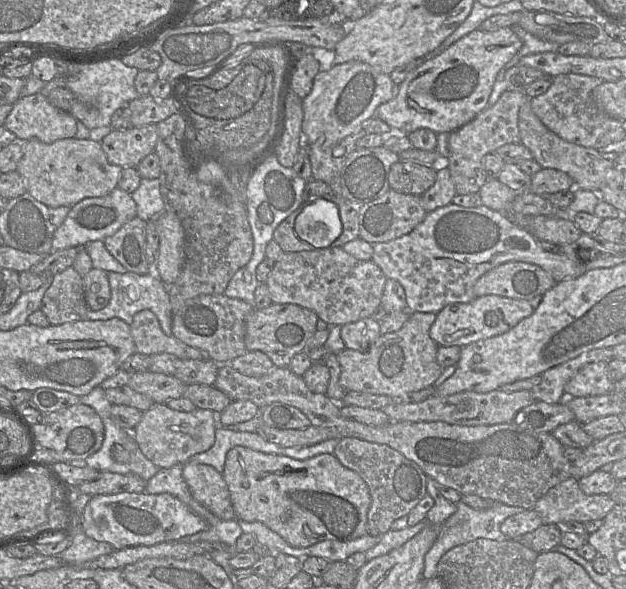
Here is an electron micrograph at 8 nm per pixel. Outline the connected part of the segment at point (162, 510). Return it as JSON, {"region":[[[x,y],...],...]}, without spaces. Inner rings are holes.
{"region":[[[123,492],[93,496],[84,508],[80,523],[88,537],[109,543],[115,550],[177,541],[208,529],[205,521],[168,493]]]}

